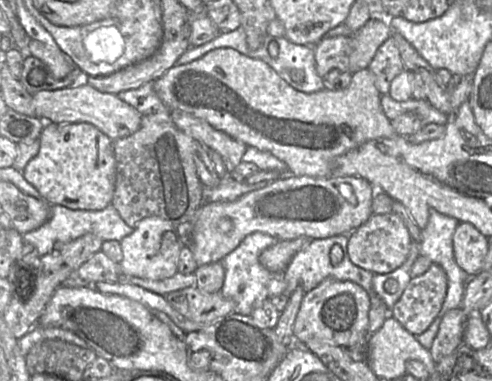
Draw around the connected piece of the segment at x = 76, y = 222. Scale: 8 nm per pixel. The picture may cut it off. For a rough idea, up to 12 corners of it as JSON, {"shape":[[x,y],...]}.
{"shape":[[110,203],[102,210],[51,205],[23,235],[42,257],[85,234],[121,241],[134,229]]}

